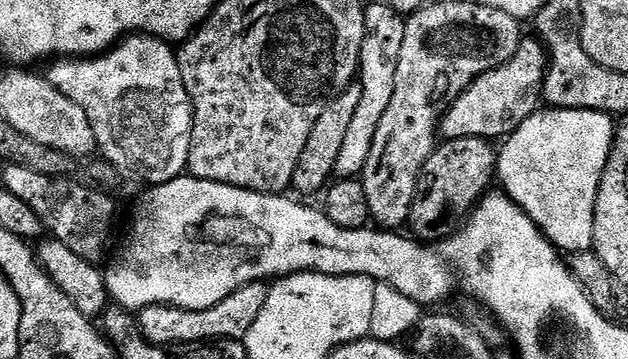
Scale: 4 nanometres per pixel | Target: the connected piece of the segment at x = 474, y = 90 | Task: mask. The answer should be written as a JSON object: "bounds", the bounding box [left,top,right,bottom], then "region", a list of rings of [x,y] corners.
{"bounds":[439,52,546,142],"region":[[[532,52],[529,56],[517,55],[507,64],[497,64],[486,74],[482,74],[448,106],[439,131],[445,141],[461,140],[478,136],[489,142],[499,141],[512,135],[513,130],[522,126],[542,104],[542,89],[546,75],[546,60],[543,55]]]}

